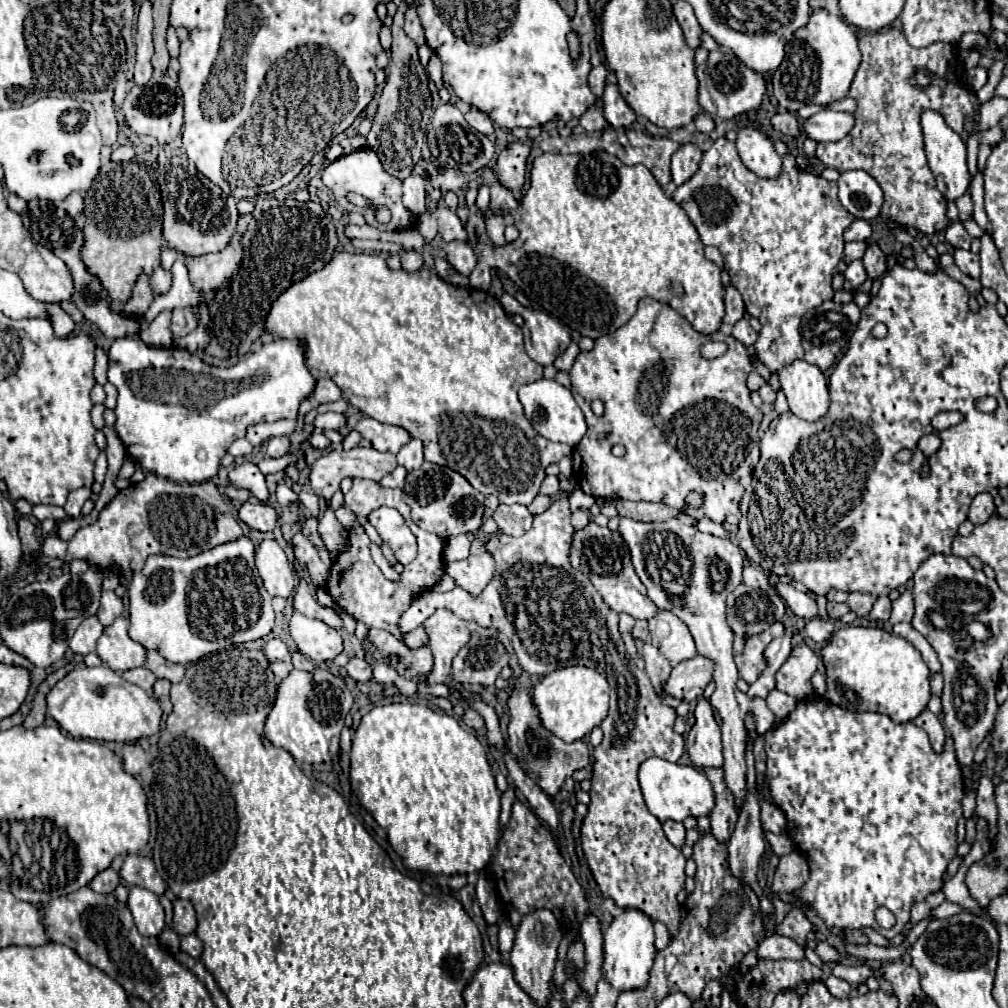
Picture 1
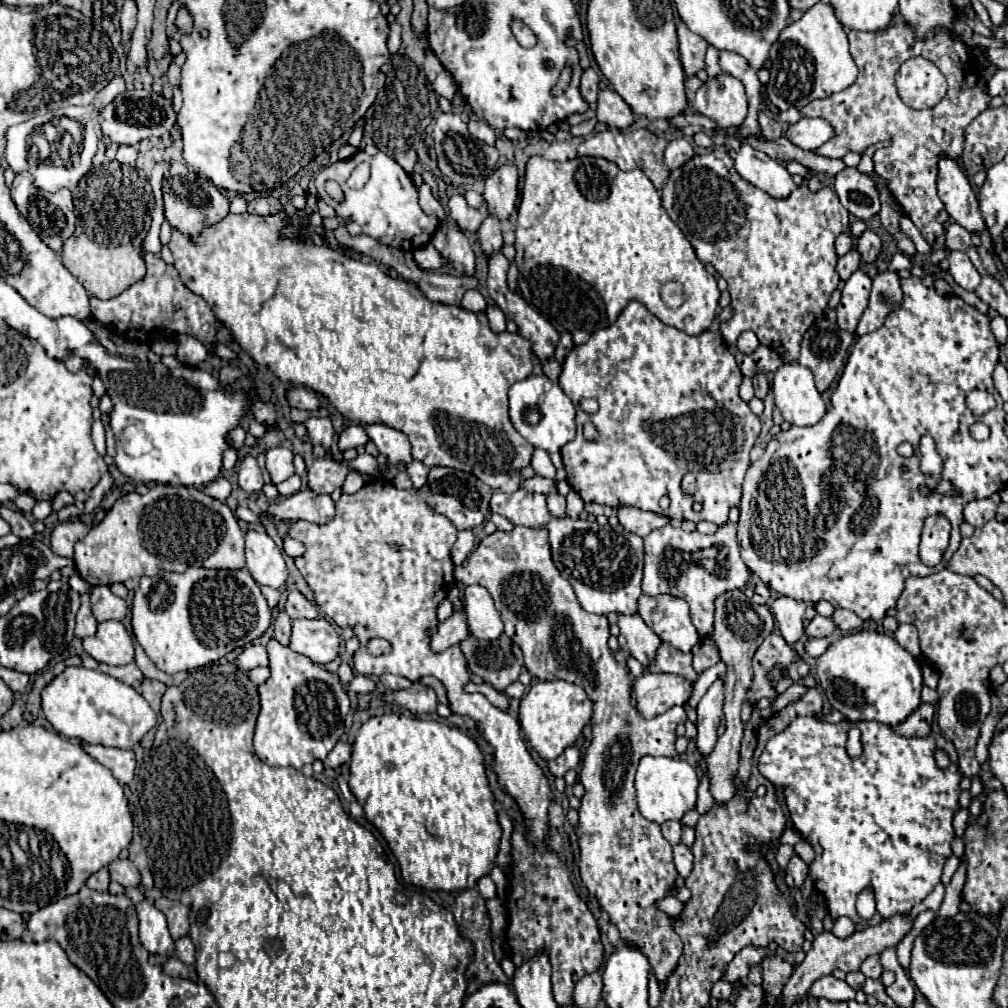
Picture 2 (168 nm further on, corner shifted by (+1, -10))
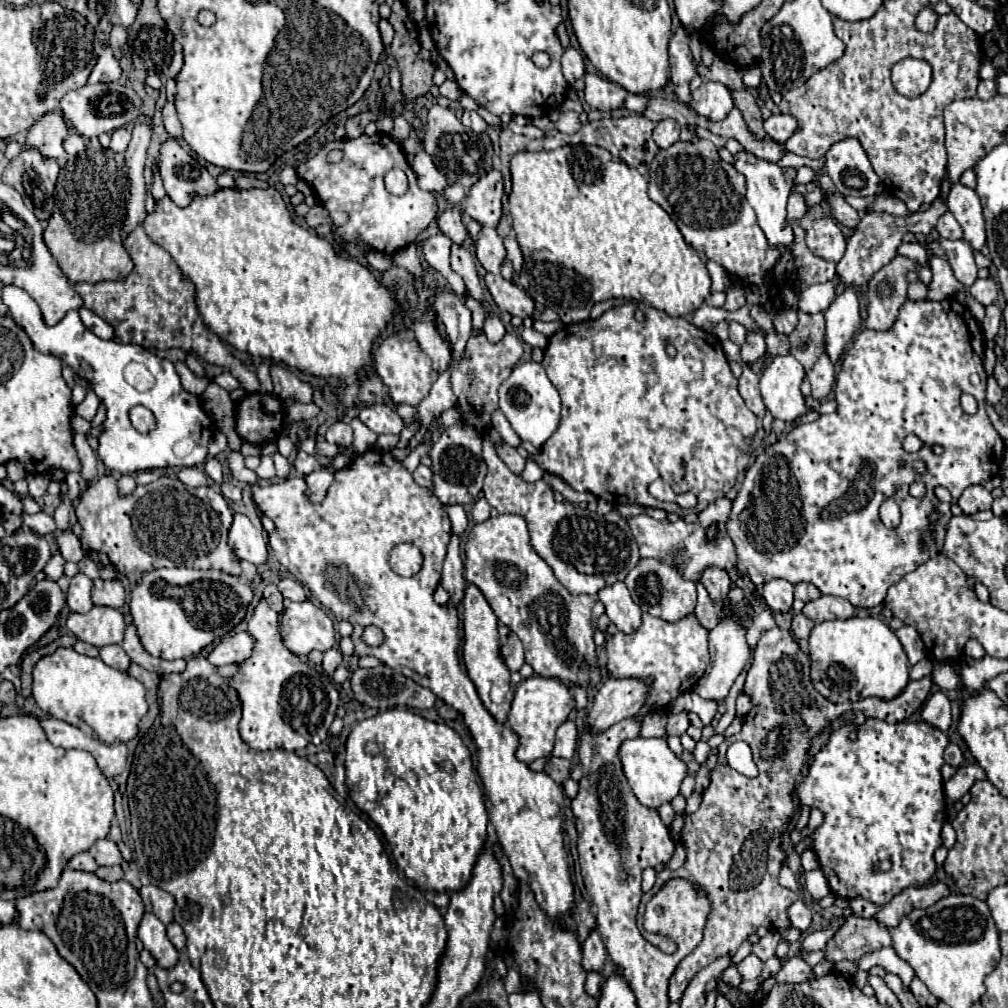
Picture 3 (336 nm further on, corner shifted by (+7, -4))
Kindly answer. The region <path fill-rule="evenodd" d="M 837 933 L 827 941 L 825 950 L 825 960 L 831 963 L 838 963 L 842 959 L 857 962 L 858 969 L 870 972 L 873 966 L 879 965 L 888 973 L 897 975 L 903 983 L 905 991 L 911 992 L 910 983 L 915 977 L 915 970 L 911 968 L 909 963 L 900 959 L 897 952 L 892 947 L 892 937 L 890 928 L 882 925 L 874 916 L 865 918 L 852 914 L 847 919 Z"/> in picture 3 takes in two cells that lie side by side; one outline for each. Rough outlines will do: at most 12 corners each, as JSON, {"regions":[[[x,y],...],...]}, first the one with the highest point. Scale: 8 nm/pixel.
{"regions":[[[852,914],[827,941],[825,960],[858,962],[892,946],[890,928]],[[892,946],[871,951],[858,959],[858,969],[870,972],[879,965],[897,975],[905,991],[915,970],[900,959]]]}

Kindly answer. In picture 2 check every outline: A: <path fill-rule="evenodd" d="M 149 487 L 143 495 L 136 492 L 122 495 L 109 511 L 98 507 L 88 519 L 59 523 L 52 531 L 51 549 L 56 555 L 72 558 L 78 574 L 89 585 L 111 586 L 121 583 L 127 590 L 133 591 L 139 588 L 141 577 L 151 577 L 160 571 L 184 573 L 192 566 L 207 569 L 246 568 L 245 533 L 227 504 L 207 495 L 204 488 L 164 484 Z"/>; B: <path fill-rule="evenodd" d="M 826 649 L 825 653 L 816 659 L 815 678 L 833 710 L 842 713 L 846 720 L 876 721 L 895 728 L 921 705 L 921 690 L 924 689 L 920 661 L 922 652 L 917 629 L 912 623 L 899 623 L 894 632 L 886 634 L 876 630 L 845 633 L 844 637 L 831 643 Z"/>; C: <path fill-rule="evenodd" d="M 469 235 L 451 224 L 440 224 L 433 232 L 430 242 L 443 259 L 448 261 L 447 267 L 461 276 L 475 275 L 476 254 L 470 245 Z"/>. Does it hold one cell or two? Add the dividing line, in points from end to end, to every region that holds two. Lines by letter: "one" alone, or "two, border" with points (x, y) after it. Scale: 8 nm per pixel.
A: two, border (106, 512), (104, 517), (73, 546), (72, 558)
B: two, border (891, 633), (904, 648), (919, 660)
C: one

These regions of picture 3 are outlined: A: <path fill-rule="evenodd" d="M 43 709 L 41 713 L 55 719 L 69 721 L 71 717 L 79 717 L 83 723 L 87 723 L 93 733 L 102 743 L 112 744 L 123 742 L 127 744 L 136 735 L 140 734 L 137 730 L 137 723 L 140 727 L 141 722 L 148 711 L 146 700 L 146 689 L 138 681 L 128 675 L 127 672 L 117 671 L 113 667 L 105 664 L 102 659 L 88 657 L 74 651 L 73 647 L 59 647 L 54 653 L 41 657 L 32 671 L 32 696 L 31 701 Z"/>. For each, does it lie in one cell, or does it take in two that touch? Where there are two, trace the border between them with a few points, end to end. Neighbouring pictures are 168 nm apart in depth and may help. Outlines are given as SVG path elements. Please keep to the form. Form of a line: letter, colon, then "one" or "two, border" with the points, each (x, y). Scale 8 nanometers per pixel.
A: one

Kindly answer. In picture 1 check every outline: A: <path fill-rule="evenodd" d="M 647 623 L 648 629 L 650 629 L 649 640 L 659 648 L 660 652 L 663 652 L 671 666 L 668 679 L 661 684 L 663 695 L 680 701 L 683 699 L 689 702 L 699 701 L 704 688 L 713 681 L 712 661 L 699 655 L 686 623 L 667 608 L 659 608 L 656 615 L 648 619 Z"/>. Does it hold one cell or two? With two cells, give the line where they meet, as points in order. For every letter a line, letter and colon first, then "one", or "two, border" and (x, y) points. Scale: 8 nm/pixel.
A: two, border (698, 654), (684, 660), (671, 667)

